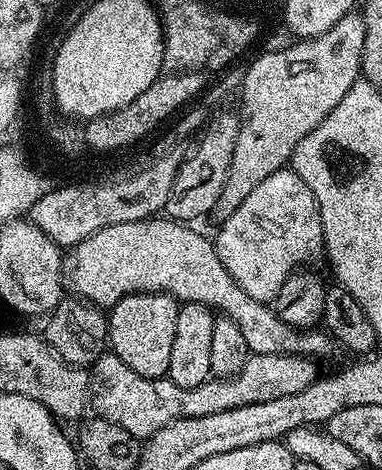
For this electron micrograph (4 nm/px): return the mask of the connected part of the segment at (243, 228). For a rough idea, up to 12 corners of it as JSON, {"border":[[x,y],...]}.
{"border":[[274,171],[214,244],[250,299],[275,302],[324,248],[314,191]]}

